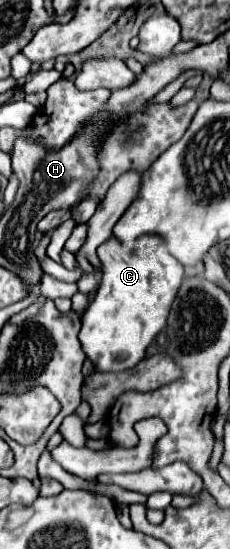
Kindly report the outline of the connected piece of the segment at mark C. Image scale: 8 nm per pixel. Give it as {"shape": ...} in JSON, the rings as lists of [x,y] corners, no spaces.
{"shape":[[[143,235],[131,245],[125,245],[115,237],[111,237],[109,241],[99,245],[97,255],[101,259],[101,285],[97,289],[93,303],[83,313],[79,341],[83,345],[87,359],[95,365],[95,371],[101,373],[127,371],[145,359],[149,345],[167,325],[171,303],[183,279],[183,267],[179,265],[179,261],[175,261],[175,257],[171,257],[171,253],[165,247],[165,241],[157,235]]]}

